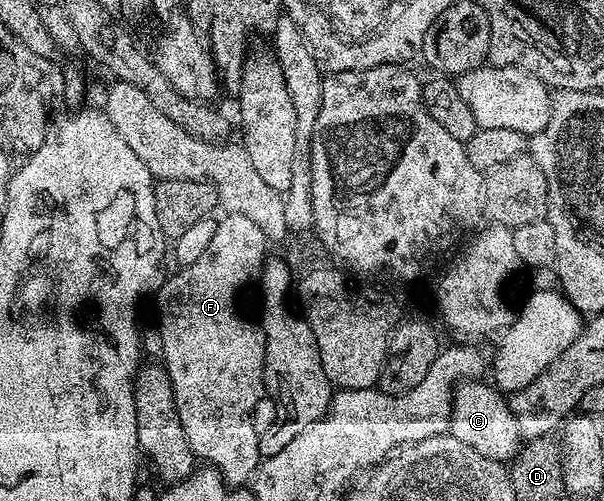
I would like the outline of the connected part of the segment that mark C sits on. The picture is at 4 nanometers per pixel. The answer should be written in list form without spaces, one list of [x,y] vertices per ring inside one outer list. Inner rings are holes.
[[[465,380],[454,389],[449,433],[463,440],[463,444],[475,448],[479,456],[487,456],[487,460],[509,464],[523,445],[521,429],[517,418],[511,412],[506,395],[498,390],[496,385],[486,382]]]

